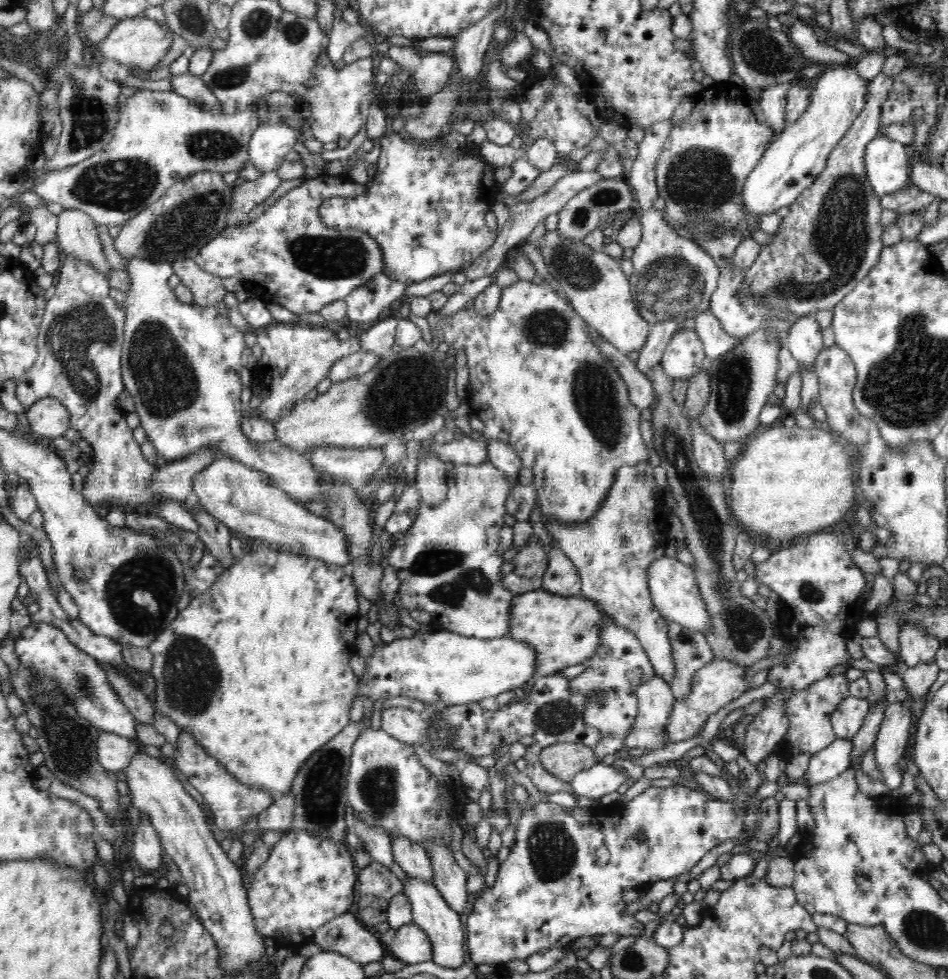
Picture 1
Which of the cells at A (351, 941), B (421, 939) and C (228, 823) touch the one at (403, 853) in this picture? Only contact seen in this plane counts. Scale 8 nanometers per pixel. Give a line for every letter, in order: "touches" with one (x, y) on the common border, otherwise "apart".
A: apart
B: apart
C: apart

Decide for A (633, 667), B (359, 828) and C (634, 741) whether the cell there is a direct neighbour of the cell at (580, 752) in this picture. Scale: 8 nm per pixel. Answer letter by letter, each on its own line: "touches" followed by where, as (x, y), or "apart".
A: touches (594, 755)
B: apart
C: apart

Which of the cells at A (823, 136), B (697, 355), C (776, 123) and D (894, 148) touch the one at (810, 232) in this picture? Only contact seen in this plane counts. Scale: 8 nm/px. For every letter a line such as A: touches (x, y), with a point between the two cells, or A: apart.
A: touches (836, 144)
B: apart
C: apart
D: touches (865, 167)

